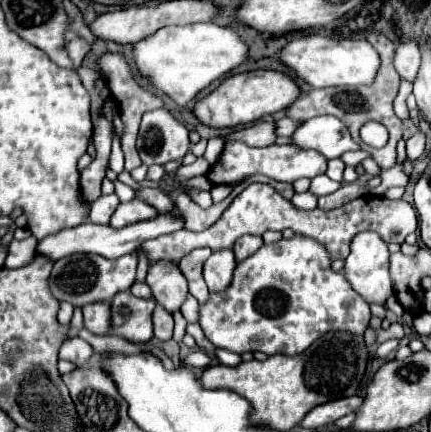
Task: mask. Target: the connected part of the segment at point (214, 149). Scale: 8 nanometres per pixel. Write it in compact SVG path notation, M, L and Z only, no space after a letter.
M211 138L211 140L209 140L207 150L205 150L205 154L203 154L203 158L209 162L209 166L215 164L215 160L221 156L221 148L223 148L221 138Z

